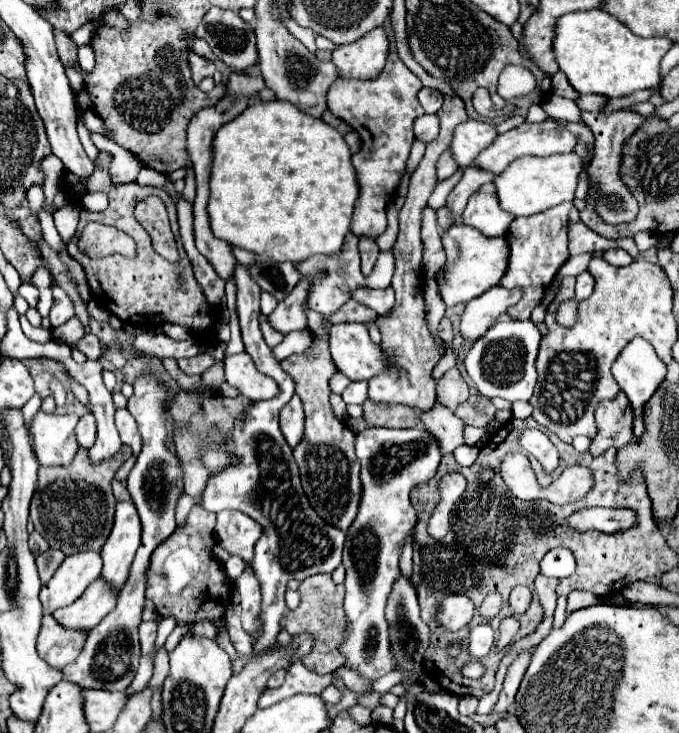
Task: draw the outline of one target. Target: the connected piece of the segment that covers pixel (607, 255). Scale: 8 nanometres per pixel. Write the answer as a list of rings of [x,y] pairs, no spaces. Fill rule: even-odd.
[[[621,248],[605,251],[603,258],[616,267],[629,265],[633,261],[633,258]]]

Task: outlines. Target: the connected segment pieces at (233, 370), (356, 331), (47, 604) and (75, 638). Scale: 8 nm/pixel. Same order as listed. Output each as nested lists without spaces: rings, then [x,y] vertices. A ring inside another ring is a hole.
[[[248,353],[224,357],[224,371],[226,371],[226,381],[250,401],[260,401],[276,395],[276,381],[272,381],[272,377],[270,379],[264,377],[256,369]]]
[[[338,323],[330,327],[330,351],[332,359],[340,373],[344,373],[350,381],[372,379],[376,373],[382,373],[388,361],[382,355],[382,349],[372,345],[368,337],[368,327],[364,323]]]
[[[96,551],[68,555],[56,569],[54,577],[40,589],[44,613],[54,613],[60,607],[72,605],[84,593],[84,589],[98,577],[100,557]]]
[[[44,615],[42,629],[38,635],[38,655],[54,669],[62,669],[72,663],[86,641],[86,633],[74,633],[72,629],[64,629],[56,625],[52,615]]]

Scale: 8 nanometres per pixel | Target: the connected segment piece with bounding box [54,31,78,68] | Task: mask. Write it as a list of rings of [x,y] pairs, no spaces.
[[[54,31],[54,39],[56,39],[56,49],[58,49],[58,57],[62,65],[68,68],[74,66],[75,63],[78,64],[73,56],[73,42],[70,37],[62,31]]]

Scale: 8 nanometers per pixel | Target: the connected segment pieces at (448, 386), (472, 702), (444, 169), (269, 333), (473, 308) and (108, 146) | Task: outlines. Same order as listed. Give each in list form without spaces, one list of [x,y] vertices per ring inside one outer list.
[[[454,367],[440,379],[440,401],[444,401],[444,405],[448,405],[450,409],[456,409],[456,405],[460,405],[460,401],[466,399],[468,399],[468,385]]]
[[[471,695],[459,697],[458,710],[461,715],[468,717],[468,715],[472,715],[476,711],[478,703],[479,699]]]
[[[444,151],[438,159],[438,165],[436,165],[436,179],[438,181],[444,181],[448,179],[450,175],[454,175],[458,171],[458,165],[452,163],[452,157],[448,157],[448,151]]]
[[[260,315],[260,329],[262,329],[262,335],[264,335],[264,339],[266,339],[266,343],[268,343],[270,347],[276,347],[278,343],[282,343],[284,335],[282,335],[282,333],[276,333],[276,331],[268,325],[268,319],[266,319],[264,315]]]
[[[492,287],[484,295],[466,303],[466,311],[460,321],[460,333],[464,341],[474,343],[478,337],[482,337],[492,327],[496,317],[506,313],[516,299],[520,299],[520,289],[506,291],[504,287]]]
[[[90,133],[90,139],[92,143],[98,147],[98,151],[102,153],[108,153],[112,157],[110,161],[110,167],[108,167],[108,173],[110,173],[110,181],[114,185],[124,185],[124,183],[130,183],[130,181],[136,181],[142,165],[132,159],[128,153],[124,153],[120,149],[120,145],[116,143],[110,143],[106,137],[102,137],[100,133]]]

